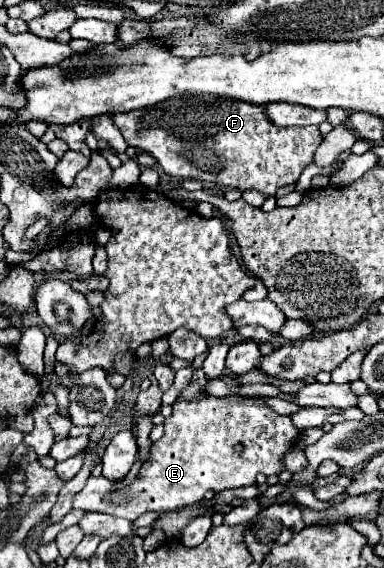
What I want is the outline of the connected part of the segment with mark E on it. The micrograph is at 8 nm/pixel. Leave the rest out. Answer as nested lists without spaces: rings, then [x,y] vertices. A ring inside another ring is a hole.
[[[199,395],[195,401],[181,401],[177,399],[173,403],[171,417],[163,423],[165,433],[163,437],[151,445],[149,459],[141,465],[141,471],[133,483],[123,481],[109,481],[105,477],[89,477],[83,491],[77,493],[73,507],[81,511],[99,511],[115,517],[123,517],[129,521],[135,521],[145,511],[175,511],[183,505],[193,505],[203,499],[207,491],[221,493],[225,489],[237,489],[255,485],[257,473],[279,475],[283,471],[283,455],[297,445],[301,439],[301,431],[293,425],[291,417],[279,415],[269,405],[265,405],[261,399],[245,397],[243,401],[227,401],[211,395]],[[235,445],[243,445],[243,451],[237,453]]]

